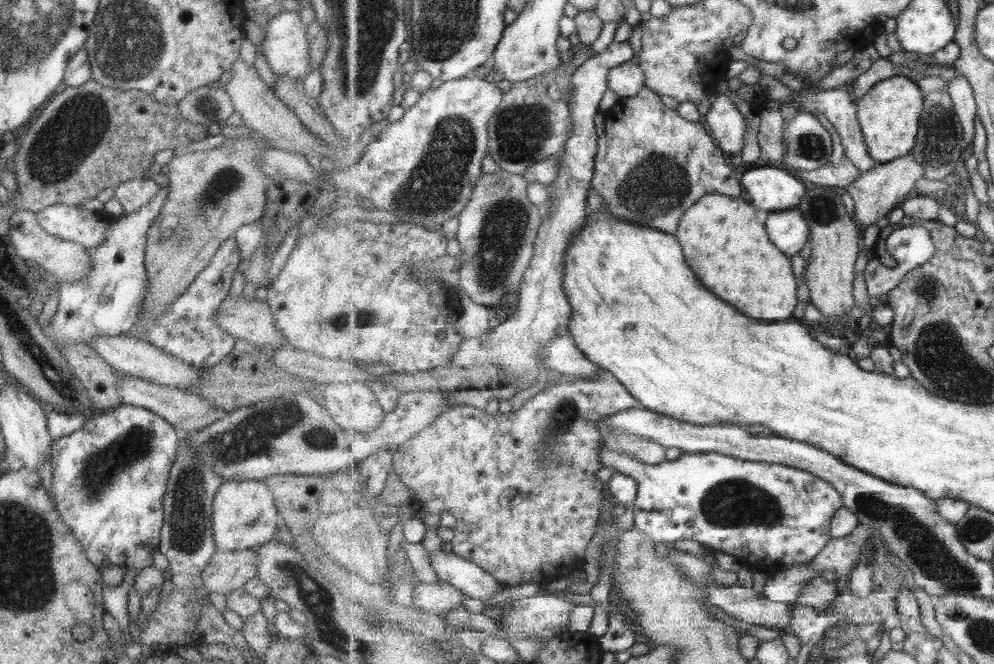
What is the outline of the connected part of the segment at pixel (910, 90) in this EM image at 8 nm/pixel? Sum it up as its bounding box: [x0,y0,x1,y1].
[858,75,926,163]

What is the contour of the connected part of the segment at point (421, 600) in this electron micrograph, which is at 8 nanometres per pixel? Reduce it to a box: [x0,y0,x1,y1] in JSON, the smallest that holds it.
[415,580,465,614]

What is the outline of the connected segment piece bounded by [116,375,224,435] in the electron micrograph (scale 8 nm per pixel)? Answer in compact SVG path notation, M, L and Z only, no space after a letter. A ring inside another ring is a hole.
M122 375L116 381L116 390L118 390L118 394L124 404L140 406L147 408L150 412L155 412L158 416L164 417L182 435L207 428L224 414L224 412L221 412L216 406L212 406L208 400L204 400L198 394L192 394L192 392L186 392L185 389L182 390L176 387L152 384L130 375Z

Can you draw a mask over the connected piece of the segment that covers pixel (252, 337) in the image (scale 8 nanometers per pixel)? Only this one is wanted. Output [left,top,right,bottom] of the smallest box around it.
[216,296,287,346]

